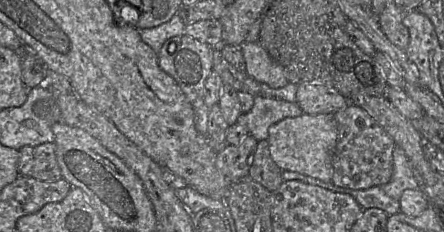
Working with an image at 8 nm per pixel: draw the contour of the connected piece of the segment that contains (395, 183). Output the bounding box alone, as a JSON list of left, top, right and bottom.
[382,146,419,200]

